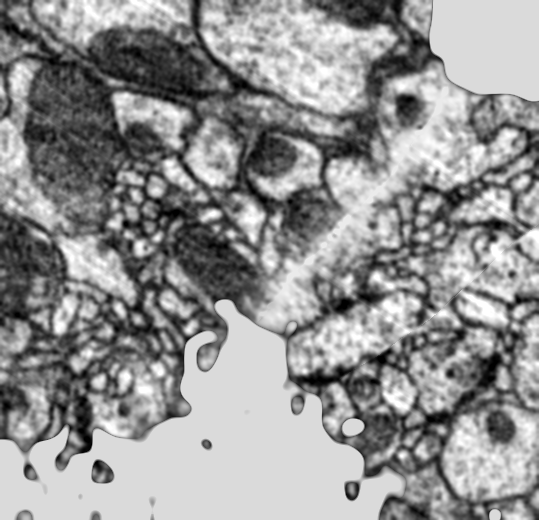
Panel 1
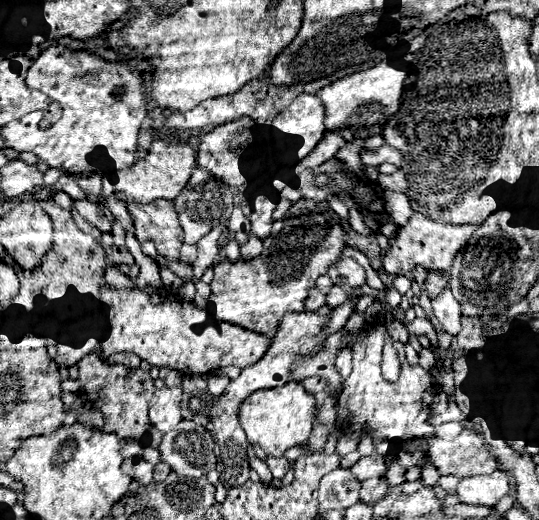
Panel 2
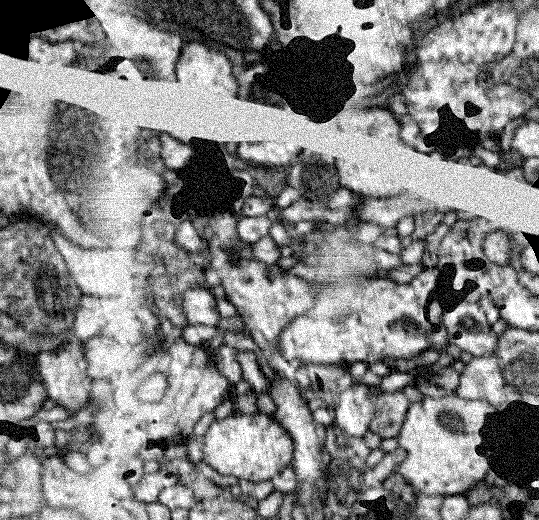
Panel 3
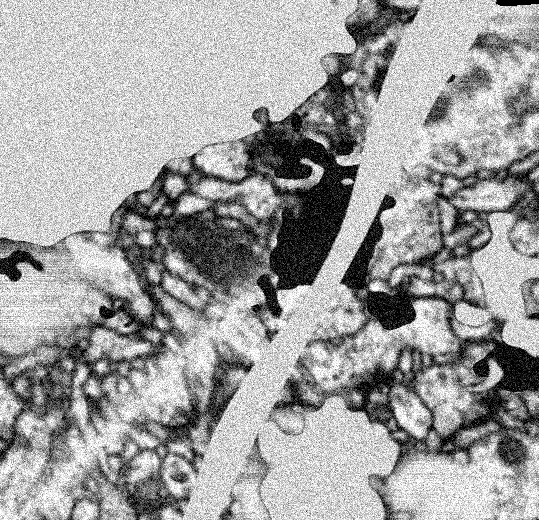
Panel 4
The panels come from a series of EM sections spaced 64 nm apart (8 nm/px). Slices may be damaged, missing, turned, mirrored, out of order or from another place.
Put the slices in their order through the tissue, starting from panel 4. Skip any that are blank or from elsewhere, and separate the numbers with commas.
4, 1, 2, 3

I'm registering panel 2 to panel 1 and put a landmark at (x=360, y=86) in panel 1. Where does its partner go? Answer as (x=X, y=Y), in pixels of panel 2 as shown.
(x=171, y=74)

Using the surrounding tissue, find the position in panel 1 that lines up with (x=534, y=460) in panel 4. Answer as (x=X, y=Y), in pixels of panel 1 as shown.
(x=524, y=436)

